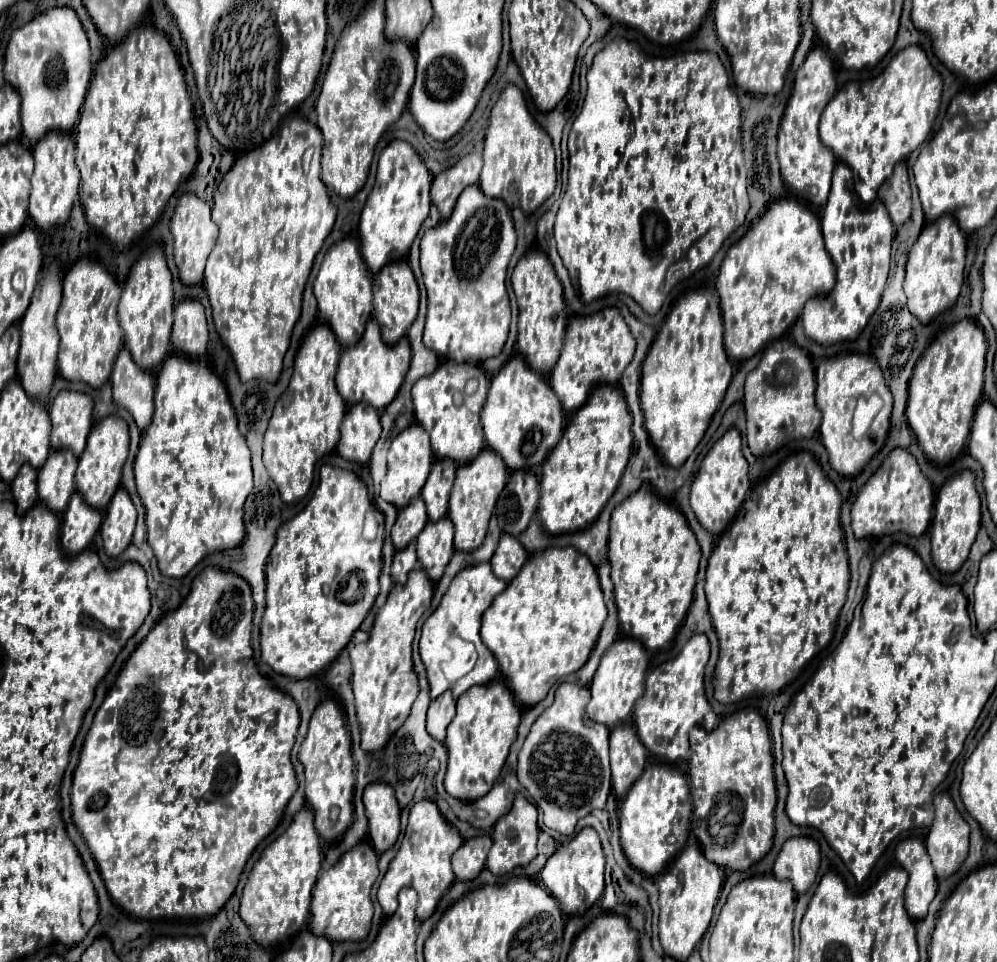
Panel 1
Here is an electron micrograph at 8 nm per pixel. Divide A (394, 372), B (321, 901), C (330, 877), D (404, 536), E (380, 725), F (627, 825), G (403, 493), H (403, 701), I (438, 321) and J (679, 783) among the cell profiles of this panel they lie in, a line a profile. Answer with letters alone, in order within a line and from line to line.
A
B C
D
E H
F J
G
I

